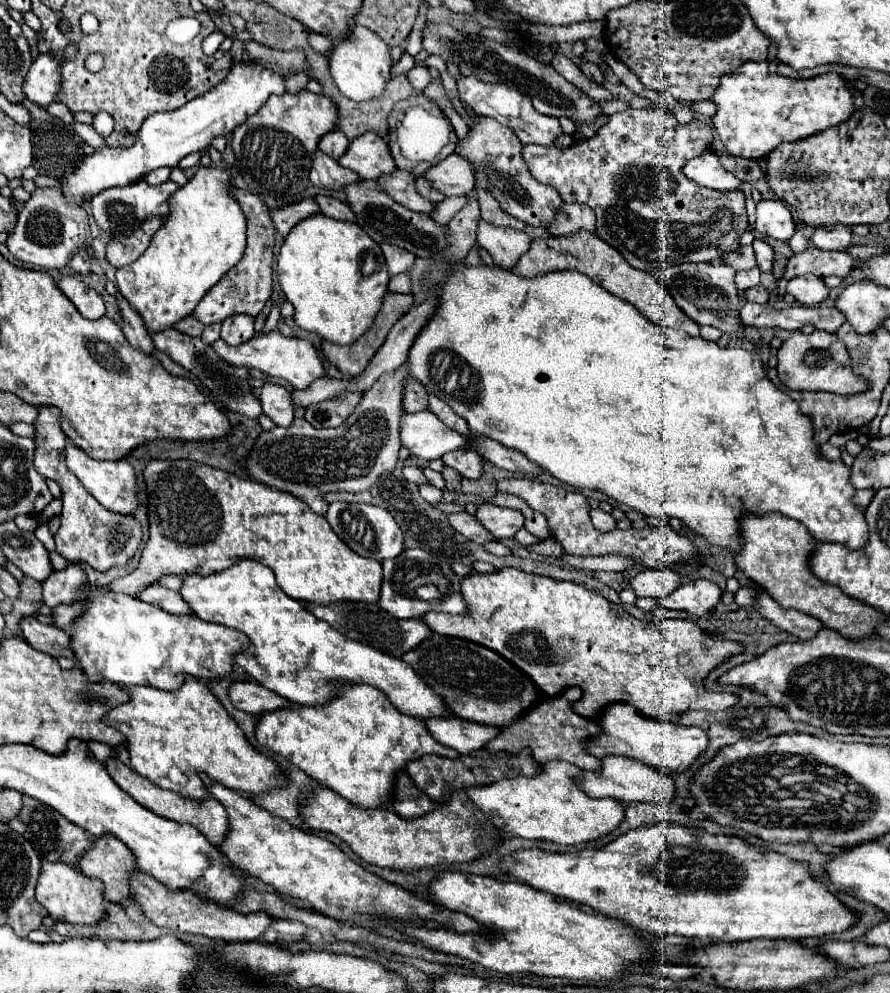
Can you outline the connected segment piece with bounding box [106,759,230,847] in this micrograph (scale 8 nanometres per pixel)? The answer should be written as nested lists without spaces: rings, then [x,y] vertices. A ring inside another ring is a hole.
[[[108,759],[108,761],[106,761],[106,769],[108,769],[110,777],[112,777],[130,797],[134,797],[140,805],[144,805],[146,809],[154,811],[156,815],[162,815],[162,817],[166,817],[166,819],[172,819],[172,821],[178,821],[178,823],[188,823],[188,825],[196,827],[214,847],[218,847],[218,845],[226,839],[228,829],[230,829],[230,825],[228,825],[228,815],[226,815],[226,809],[222,809],[222,803],[216,801],[214,797],[206,799],[204,803],[194,803],[194,801],[190,801],[190,799],[184,799],[184,797],[180,797],[178,793],[172,793],[172,791],[168,791],[168,789],[160,789],[158,785],[150,783],[148,779],[144,779],[142,775],[138,775],[134,769],[128,769],[120,759]]]

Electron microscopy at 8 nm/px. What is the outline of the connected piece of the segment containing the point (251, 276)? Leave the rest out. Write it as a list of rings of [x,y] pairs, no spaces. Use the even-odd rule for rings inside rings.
[[[232,187],[230,193],[240,203],[240,207],[246,215],[248,245],[246,245],[246,251],[244,251],[240,263],[230,273],[226,273],[226,277],[222,281],[218,281],[218,285],[194,309],[194,315],[204,325],[222,323],[226,317],[232,317],[238,313],[246,313],[250,317],[256,317],[264,309],[266,301],[272,295],[272,261],[274,261],[276,229],[274,229],[274,221],[270,217],[270,209],[266,207],[266,203],[258,195],[252,195],[244,189]]]

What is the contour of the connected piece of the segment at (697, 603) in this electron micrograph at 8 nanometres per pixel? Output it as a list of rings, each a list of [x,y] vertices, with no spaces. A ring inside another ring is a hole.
[[[698,579],[682,583],[672,595],[662,599],[662,605],[676,611],[686,611],[690,615],[708,615],[722,599],[722,591],[716,583]]]

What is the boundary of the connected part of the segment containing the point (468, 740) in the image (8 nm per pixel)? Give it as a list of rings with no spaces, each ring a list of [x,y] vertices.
[[[434,717],[426,719],[426,725],[434,739],[438,739],[442,745],[456,749],[460,755],[470,755],[478,749],[482,749],[488,741],[498,737],[500,729],[490,725],[476,725],[472,721],[464,721],[460,717]]]

